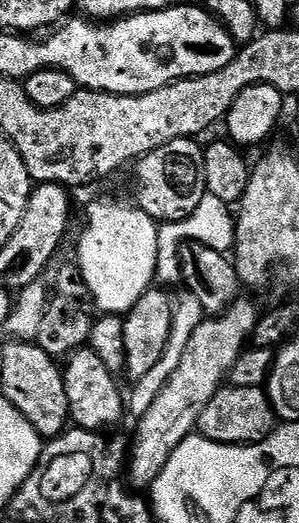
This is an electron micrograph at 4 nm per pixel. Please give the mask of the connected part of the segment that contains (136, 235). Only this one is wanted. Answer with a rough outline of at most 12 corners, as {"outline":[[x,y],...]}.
{"outline":[[96,203],[75,266],[100,315],[153,286],[157,220]]}

